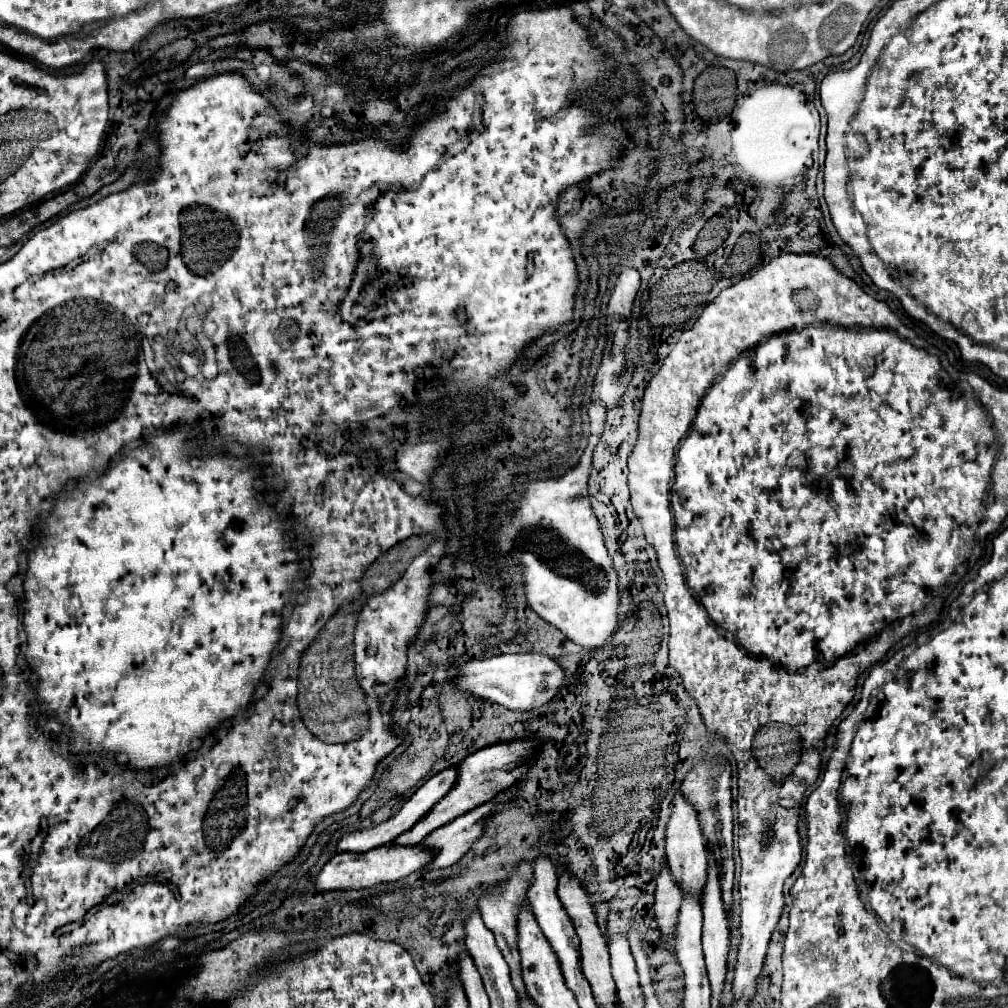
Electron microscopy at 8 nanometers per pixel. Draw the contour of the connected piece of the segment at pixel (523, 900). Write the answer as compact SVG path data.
M520 863L516 867L516 873L506 883L502 883L490 895L484 895L480 899L480 903L478 903L482 919L484 919L484 925L494 933L496 943L498 943L506 963L510 965L512 985L514 985L514 989L516 989L516 993L520 997L526 995L526 987L524 987L524 981L522 981L522 965L520 965L520 953L518 953L518 913L520 913L520 907L528 905L528 887L532 885L532 877L534 877L532 867L528 863Z

